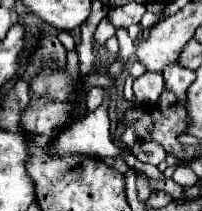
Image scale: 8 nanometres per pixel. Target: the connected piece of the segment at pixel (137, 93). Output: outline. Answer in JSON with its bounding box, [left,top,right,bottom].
[134,73,164,105]

